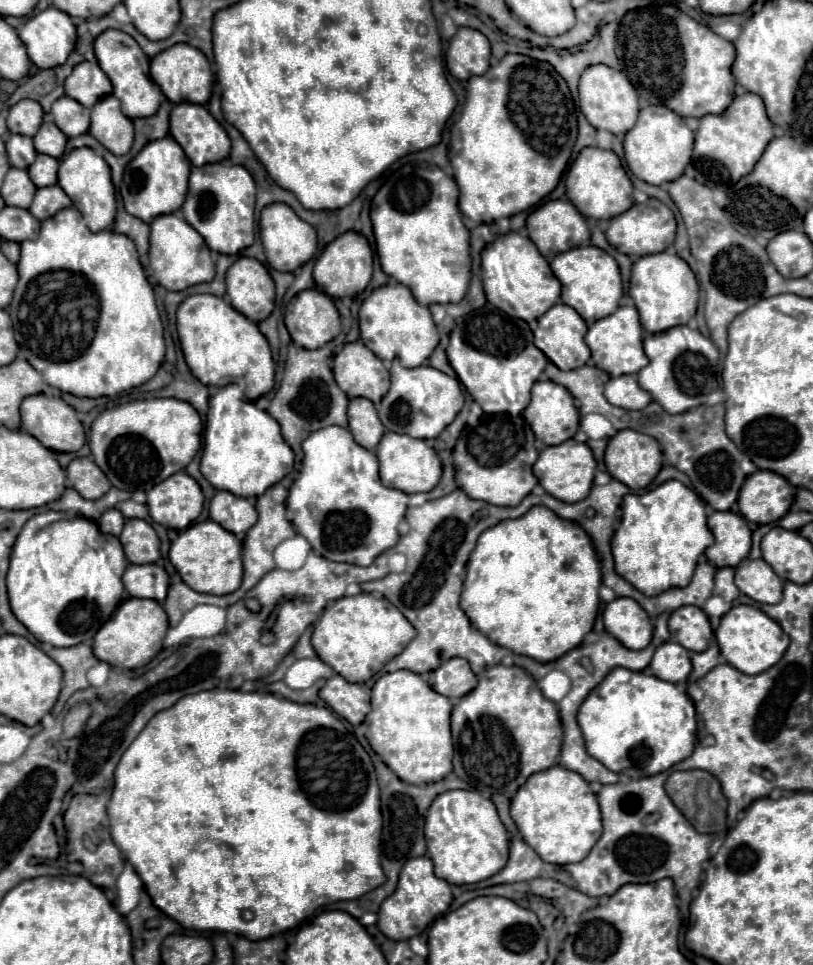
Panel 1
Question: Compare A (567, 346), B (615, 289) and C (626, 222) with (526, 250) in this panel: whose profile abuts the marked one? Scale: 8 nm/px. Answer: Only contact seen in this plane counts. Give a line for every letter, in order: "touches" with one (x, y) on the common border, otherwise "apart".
A: touches (547, 310)
B: touches (556, 278)
C: apart

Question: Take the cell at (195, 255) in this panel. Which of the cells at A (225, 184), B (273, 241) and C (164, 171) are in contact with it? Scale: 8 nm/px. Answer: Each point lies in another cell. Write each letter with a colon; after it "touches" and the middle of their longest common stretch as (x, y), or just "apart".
A: touches (196, 231)
B: apart
C: touches (162, 215)

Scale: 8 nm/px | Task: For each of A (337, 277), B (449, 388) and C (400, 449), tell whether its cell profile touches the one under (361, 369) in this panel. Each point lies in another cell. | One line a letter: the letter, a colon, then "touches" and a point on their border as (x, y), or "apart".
A: apart
B: touches (389, 386)
C: apart

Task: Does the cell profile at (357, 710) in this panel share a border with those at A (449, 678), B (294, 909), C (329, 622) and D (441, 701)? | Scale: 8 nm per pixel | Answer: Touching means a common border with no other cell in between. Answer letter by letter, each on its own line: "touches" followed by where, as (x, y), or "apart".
A: apart
B: touches (337, 715)
C: touches (348, 679)
D: touches (370, 703)

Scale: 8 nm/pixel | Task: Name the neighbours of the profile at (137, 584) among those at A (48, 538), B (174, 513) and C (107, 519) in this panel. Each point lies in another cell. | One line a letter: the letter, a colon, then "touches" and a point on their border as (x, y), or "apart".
A: touches (122, 581)
B: apart
C: apart

